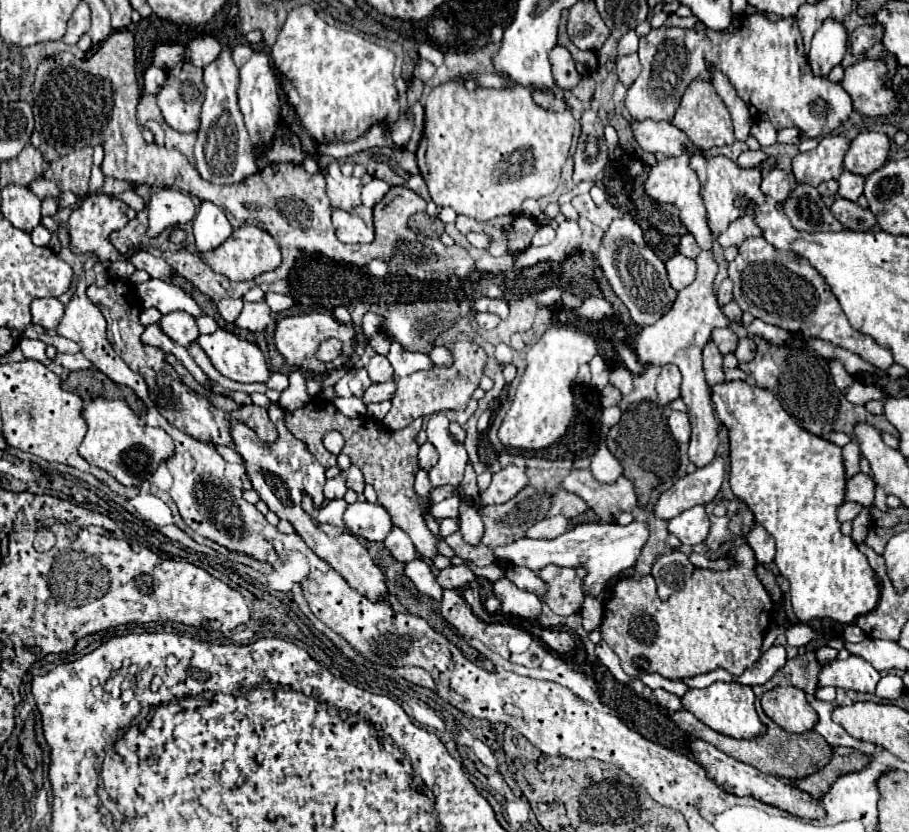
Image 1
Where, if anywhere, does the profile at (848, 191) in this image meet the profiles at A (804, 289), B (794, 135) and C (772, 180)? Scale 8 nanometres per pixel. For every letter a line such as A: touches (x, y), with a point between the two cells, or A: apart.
A: apart
B: apart
C: apart

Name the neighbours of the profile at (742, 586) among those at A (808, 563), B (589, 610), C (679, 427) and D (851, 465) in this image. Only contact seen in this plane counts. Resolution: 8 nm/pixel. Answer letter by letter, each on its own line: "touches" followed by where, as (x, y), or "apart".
A: apart
B: touches (601, 617)
C: apart
D: apart

